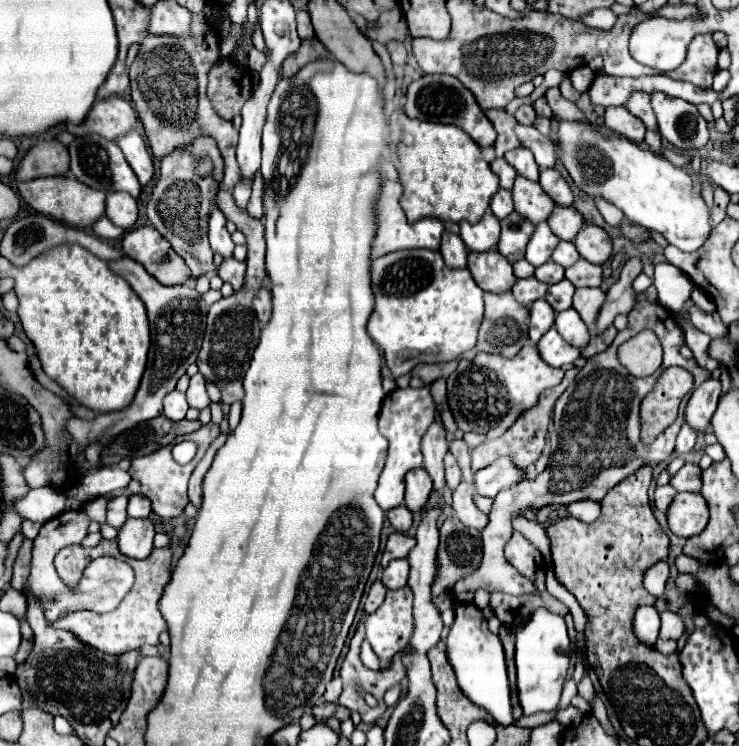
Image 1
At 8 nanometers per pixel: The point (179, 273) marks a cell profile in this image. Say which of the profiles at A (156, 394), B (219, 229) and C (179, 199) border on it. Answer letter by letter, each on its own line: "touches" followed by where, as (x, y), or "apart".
A: touches (152, 274)
B: apart
C: touches (172, 249)

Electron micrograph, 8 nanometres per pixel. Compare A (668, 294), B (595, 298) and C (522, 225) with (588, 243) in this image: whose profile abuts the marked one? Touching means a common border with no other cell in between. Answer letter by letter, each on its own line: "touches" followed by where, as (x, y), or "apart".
A: apart
B: apart
C: apart

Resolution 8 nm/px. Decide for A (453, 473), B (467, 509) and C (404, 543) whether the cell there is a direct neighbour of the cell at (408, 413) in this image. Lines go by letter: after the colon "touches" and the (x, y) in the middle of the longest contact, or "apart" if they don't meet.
A: apart
B: apart
C: apart

